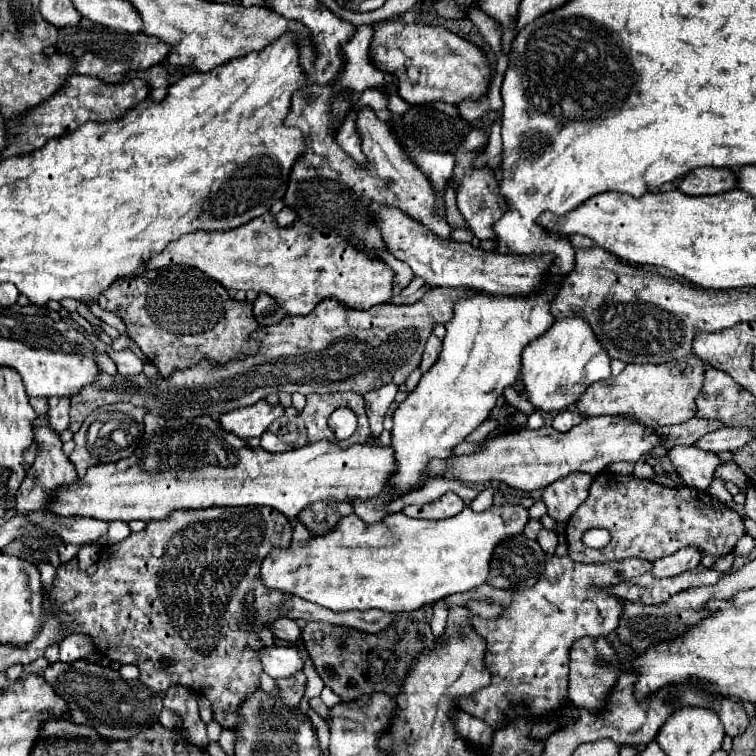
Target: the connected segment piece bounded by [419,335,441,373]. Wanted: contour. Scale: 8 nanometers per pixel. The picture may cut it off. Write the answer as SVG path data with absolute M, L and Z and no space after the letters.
M431 335L431 337L429 337L429 341L427 341L427 345L425 345L423 361L421 361L421 365L419 365L421 373L429 371L429 367L437 361L439 353L441 353L441 339L439 339L439 337L435 337L435 335Z

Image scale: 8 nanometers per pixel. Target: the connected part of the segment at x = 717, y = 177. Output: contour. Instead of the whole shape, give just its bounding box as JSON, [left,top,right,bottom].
[679,167,737,195]

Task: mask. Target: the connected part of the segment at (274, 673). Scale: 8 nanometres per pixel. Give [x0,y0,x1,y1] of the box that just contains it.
[259,645,303,679]

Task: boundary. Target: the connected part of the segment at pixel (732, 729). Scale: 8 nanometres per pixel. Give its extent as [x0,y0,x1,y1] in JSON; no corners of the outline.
[719,699,749,737]

